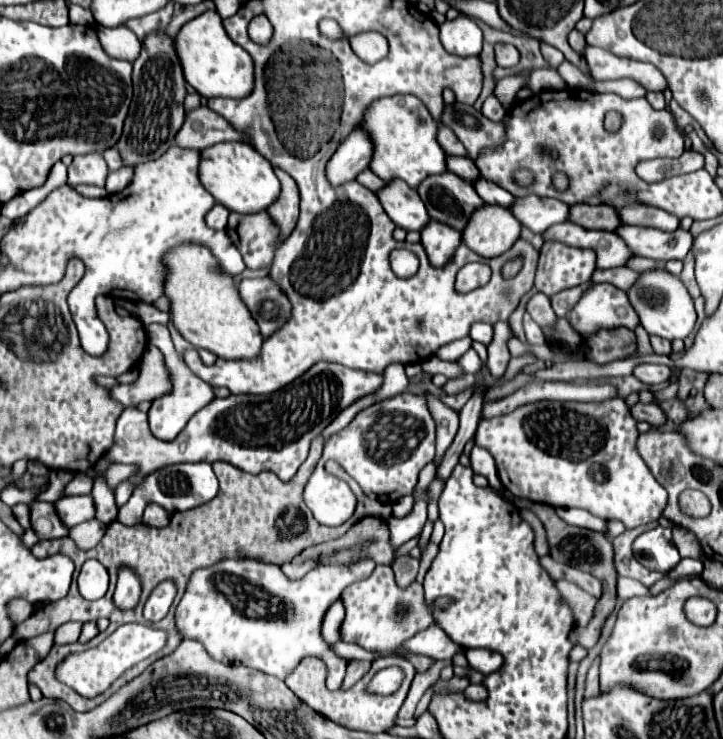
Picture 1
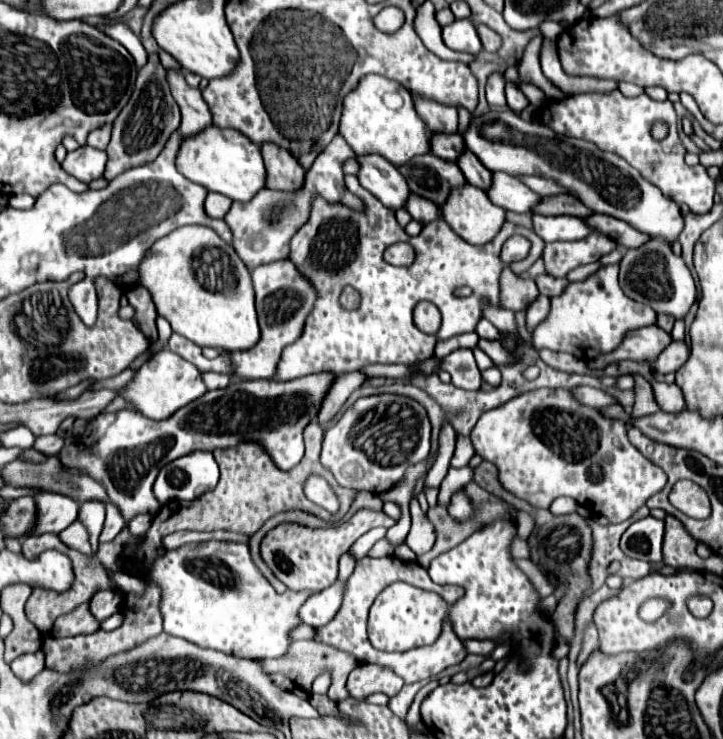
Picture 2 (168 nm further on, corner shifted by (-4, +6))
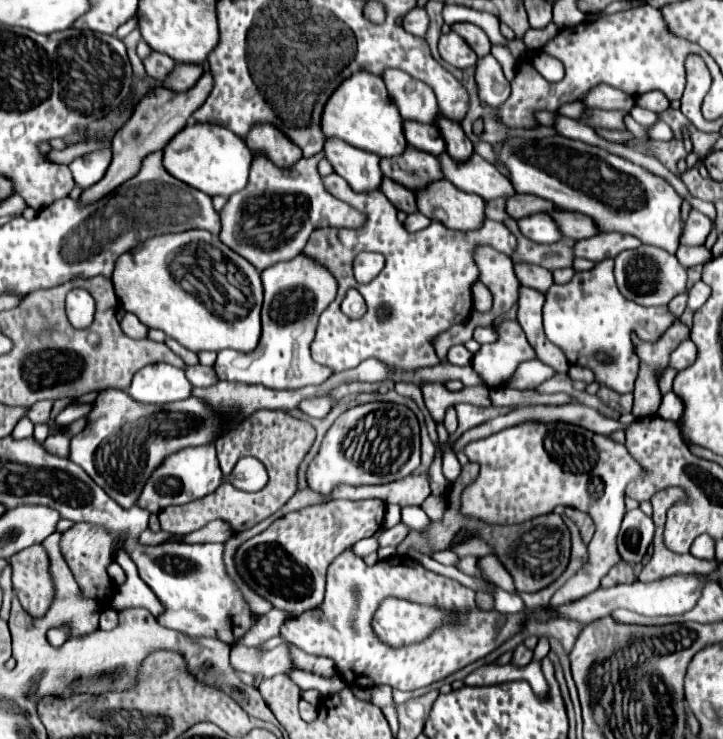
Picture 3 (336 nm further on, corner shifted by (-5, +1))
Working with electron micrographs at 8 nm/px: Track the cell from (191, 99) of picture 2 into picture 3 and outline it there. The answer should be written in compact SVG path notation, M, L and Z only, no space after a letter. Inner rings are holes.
M150 52L144 60L144 68L146 68L146 74L150 74L152 78L160 78L162 80L162 76L166 76L166 74L170 74L170 70L174 68L174 60L168 56L168 54L162 54L162 52Z

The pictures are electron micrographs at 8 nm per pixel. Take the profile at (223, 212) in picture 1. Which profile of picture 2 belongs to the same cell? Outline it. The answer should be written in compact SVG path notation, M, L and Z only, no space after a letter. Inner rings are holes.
M209 192L207 199L205 199L205 211L209 217L217 217L217 219L223 219L223 215L229 211L231 207L231 199L221 195L221 193Z

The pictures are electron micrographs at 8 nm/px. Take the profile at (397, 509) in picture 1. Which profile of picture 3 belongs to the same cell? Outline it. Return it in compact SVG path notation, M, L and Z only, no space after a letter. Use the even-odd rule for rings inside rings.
M366 499L359 501L334 500L326 504L306 506L298 512L290 512L276 522L272 522L262 534L242 542L234 554L236 570L240 578L264 600L268 600L274 608L290 612L290 614L302 614L310 608L316 608L324 600L324 588L326 588L326 570L334 556L344 552L348 546L356 544L358 540L373 536L382 526L387 504L380 499Z

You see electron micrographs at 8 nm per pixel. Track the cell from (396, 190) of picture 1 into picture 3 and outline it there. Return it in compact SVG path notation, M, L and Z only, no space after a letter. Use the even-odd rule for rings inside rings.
M326 138L322 152L334 172L342 176L354 192L378 190L378 184L382 182L378 156L372 152L362 152L360 148L354 148L338 138Z

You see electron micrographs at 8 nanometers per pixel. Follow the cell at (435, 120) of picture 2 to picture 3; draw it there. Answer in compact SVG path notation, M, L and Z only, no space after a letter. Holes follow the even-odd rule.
M386 68L380 78L384 80L388 96L404 120L434 124L438 118L438 104L434 100L434 92L430 92L426 84L396 68Z

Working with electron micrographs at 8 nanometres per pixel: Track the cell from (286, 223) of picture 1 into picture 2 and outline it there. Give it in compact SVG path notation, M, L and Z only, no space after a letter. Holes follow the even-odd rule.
M263 143L261 153L267 167L267 189L289 191L289 193L303 189L305 171L303 167L299 167L293 155L289 155L287 151L281 151L279 147L273 147L271 143Z

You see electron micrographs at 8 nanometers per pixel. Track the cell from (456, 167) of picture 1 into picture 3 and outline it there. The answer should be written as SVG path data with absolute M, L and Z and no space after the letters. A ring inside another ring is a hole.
M404 120L404 134L410 146L430 152L434 156L440 156L440 152L444 152L446 148L440 132L432 128L432 124L418 124L416 120Z

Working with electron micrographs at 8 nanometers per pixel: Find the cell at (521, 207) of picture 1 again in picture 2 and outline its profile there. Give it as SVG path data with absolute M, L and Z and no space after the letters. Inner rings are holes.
M499 171L493 173L493 191L487 191L487 195L499 207L515 213L533 213L533 209L543 201L541 195L517 183L517 177Z

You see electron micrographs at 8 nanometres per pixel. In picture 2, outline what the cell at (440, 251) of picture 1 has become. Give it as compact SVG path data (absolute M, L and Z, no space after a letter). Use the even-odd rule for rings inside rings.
M413 195L413 199L409 199L409 209L407 211L421 225L427 225L427 223L433 223L433 221L441 219L439 207L435 203L429 203L427 199L421 199L419 195Z

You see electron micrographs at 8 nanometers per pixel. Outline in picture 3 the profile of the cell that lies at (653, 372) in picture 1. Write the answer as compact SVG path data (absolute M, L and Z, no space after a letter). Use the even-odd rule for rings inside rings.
M684 340L670 356L670 366L676 370L684 370L686 366L694 364L696 360L696 346L692 340Z

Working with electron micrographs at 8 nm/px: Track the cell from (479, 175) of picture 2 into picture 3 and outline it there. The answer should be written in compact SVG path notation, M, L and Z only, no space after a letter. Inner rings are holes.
M440 114L434 124L446 142L446 152L454 160L462 162L462 160L466 160L466 156L472 156L472 152L474 152L472 142L466 138L462 126L456 120L448 120L444 114Z

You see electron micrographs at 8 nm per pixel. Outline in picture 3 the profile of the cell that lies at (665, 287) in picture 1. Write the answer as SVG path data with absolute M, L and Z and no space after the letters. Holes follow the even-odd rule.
M640 246L636 250L624 250L616 258L616 284L618 290L632 302L640 306L666 306L678 292L686 292L686 268L676 260L676 256L660 250L656 246Z

